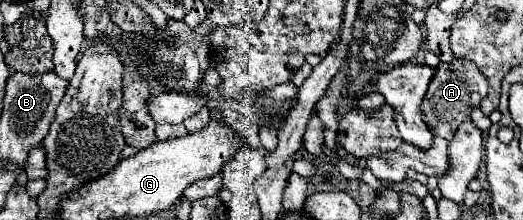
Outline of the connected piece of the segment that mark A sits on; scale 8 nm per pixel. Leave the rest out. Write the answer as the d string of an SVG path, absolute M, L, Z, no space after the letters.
M454 59L448 65L440 63L428 85L428 91L426 91L424 103L422 103L422 111L426 115L426 123L428 123L430 131L434 135L440 135L450 141L454 131L464 121L470 119L472 109L480 105L480 101L486 97L486 93L488 93L488 81L480 73L480 69L476 69L476 65L472 65L472 61Z

